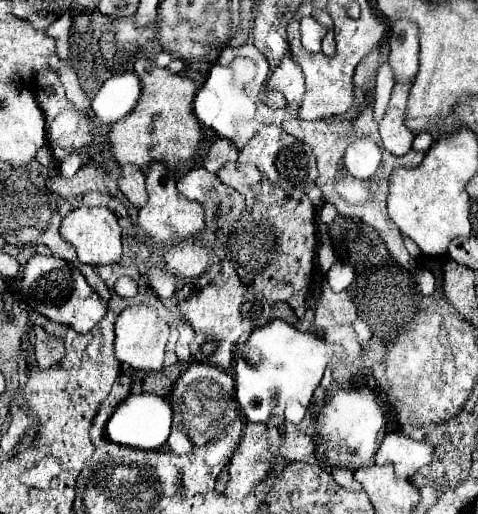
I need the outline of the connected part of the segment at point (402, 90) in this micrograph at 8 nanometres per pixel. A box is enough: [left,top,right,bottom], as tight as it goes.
[380,82,414,156]

